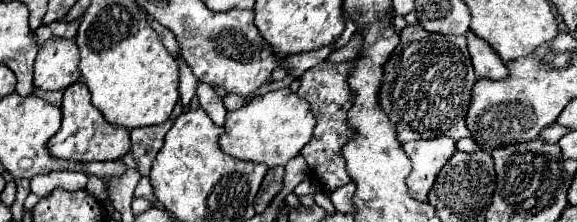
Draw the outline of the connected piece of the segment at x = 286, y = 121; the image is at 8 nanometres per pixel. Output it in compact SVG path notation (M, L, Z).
M289 87L277 89L251 99L247 105L235 111L229 111L223 125L225 131L219 137L219 147L231 157L245 161L261 161L267 163L267 167L277 167L285 165L307 145L313 127L315 117L309 111L309 105L305 105L305 101L299 99Z

